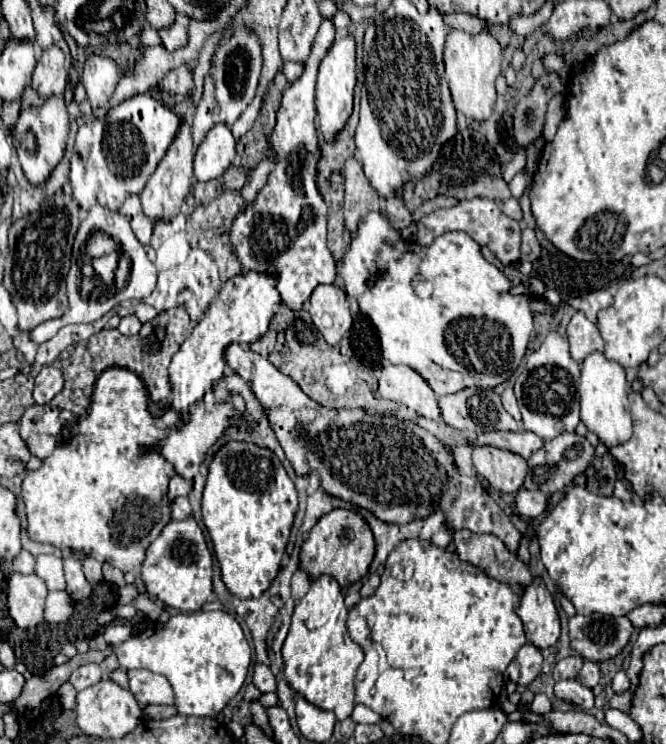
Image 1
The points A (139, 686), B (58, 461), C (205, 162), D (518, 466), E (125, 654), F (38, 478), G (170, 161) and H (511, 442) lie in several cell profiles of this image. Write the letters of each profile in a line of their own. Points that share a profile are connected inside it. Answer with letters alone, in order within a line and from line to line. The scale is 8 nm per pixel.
A
B F
C
D
E
G
H

